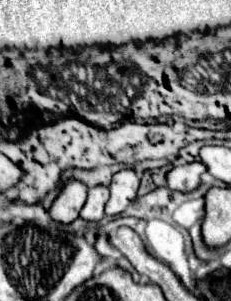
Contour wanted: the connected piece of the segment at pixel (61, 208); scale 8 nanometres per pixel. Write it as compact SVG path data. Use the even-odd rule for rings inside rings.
M79 179L65 181L61 193L51 205L51 217L59 223L71 223L79 217L79 209L87 199L87 185Z

